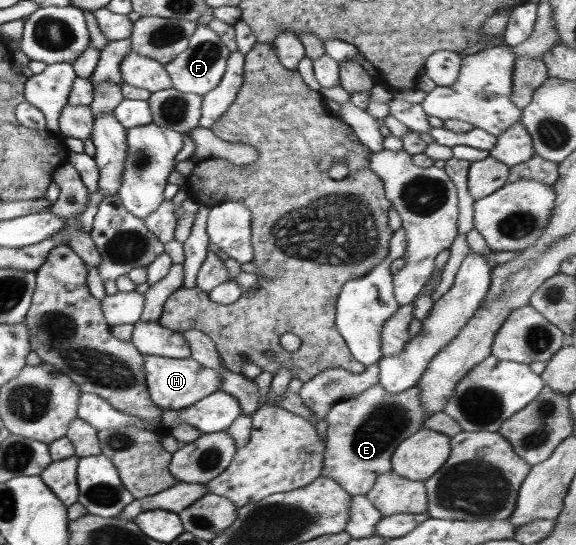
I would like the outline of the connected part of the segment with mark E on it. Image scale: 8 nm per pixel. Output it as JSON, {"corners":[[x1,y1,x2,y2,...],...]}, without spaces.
{"corners":[[376,383,354,399,335,403,325,417,328,428,321,475,337,481,350,496,370,493,376,478,392,471,391,457,398,444,423,427,426,417,420,392,414,386,389,394]]}

